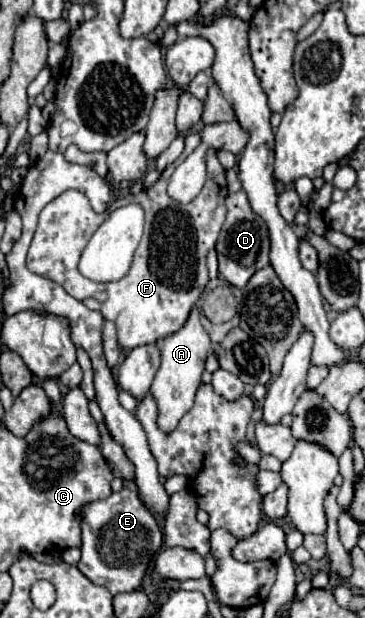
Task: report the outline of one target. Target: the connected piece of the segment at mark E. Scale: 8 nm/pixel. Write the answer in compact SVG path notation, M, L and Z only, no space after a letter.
M123 488L119 492L113 492L109 498L97 500L95 504L89 504L87 508L83 508L81 532L83 532L83 544L81 544L79 570L93 584L107 588L113 596L139 588L139 584L143 580L143 574L145 574L153 554L163 544L163 532L161 532L161 526L159 526L157 518L143 506L143 502L139 500L139 496L137 496L137 492L133 488Z

